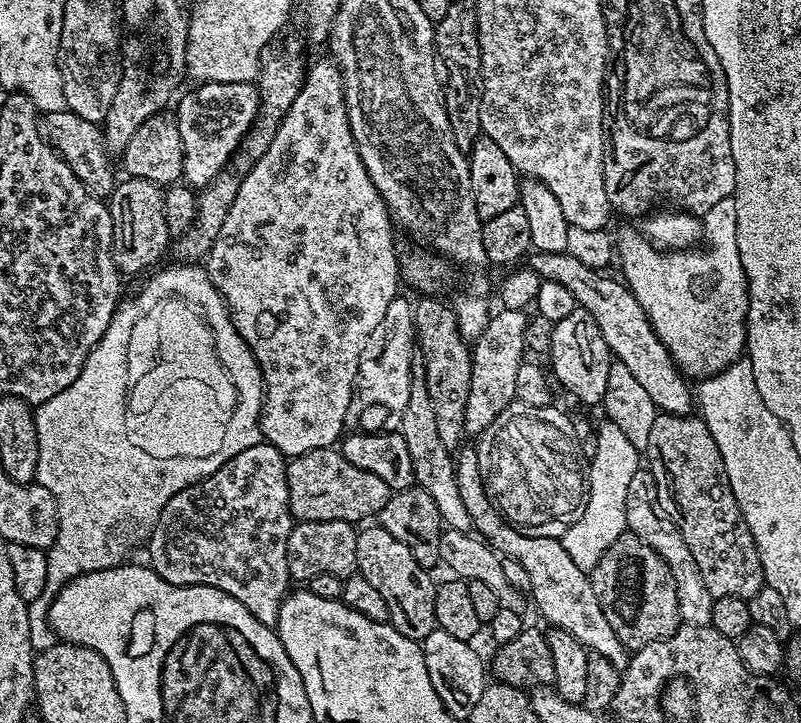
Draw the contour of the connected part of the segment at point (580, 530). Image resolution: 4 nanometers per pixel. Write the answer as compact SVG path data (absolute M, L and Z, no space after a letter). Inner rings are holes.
M604 422L604 425L597 427L594 432L597 440L597 453L591 458L586 468L586 499L584 510L580 513L578 522L570 526L562 537L563 544L570 559L578 566L579 570L591 573L594 566L598 566L598 558L614 546L619 536L625 535L628 523L626 522L626 490L630 486L630 478L634 478L636 472L642 468L642 452L636 449L629 438L622 434L622 430L611 422Z

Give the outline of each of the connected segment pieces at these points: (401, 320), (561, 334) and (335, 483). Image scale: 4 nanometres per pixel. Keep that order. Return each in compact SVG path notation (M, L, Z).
M404 294L395 296L390 306L386 306L382 322L378 322L374 334L370 334L362 350L362 358L356 371L356 386L352 389L348 411L348 420L356 423L355 427L361 432L382 432L389 426L399 425L402 410L410 399L416 336L413 307L413 301L408 301Z
M578 306L567 318L553 323L551 360L550 372L555 383L559 387L561 384L574 399L596 405L603 401L614 357L606 346L606 338L602 338L602 330L598 330L598 322L594 322L585 308Z
M335 447L310 450L301 456L291 457L286 482L292 515L297 521L306 522L345 520L350 525L359 525L371 521L368 520L371 516L372 519L379 517L382 506L386 506L393 493L378 474L370 474L354 466L354 462L346 462L344 455Z

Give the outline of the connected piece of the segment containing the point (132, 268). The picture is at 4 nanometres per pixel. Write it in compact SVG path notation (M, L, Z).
M124 178L117 183L110 197L112 209L112 257L121 273L147 273L151 264L161 263L160 255L170 248L164 213L164 188L142 178Z

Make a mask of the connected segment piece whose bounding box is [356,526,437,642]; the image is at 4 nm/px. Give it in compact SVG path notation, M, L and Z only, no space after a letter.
M372 526L361 527L358 532L356 572L382 594L388 611L388 623L398 630L398 634L422 642L426 634L437 627L434 614L437 581L432 580L433 573L429 569L418 566L414 554L410 554L398 538L386 534L386 530L379 526L368 527Z

